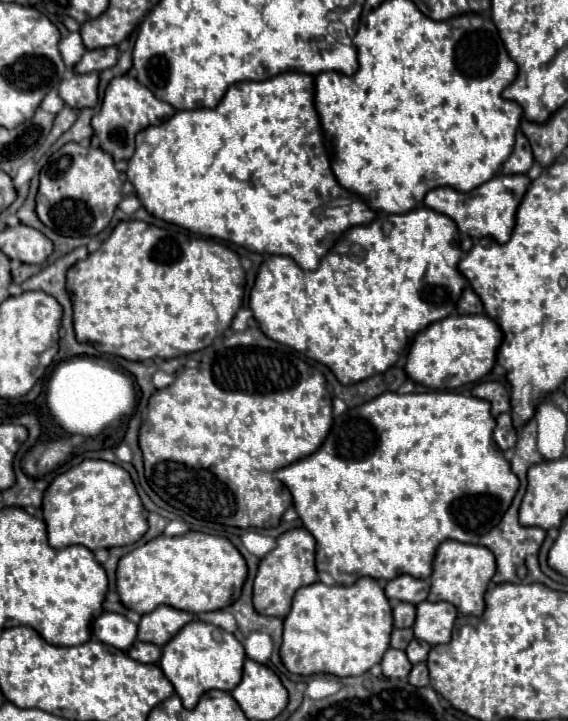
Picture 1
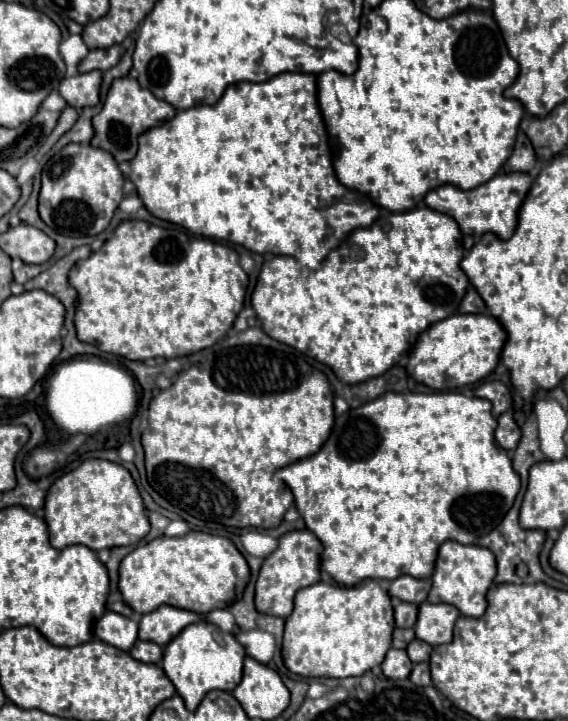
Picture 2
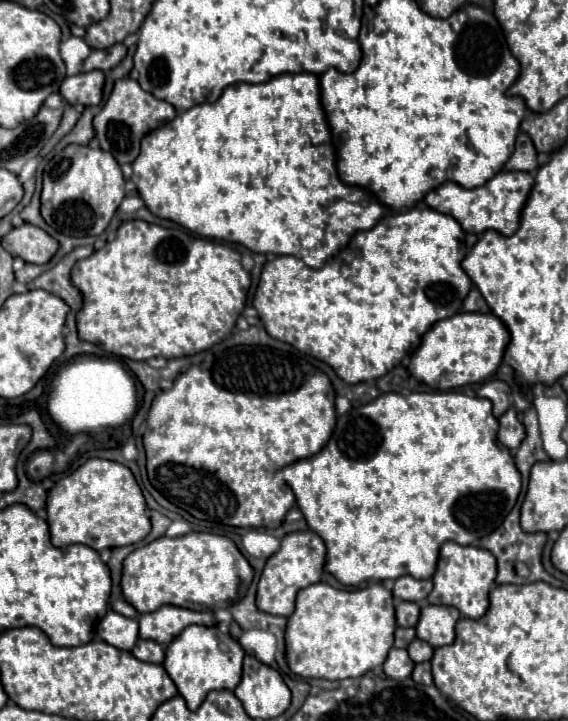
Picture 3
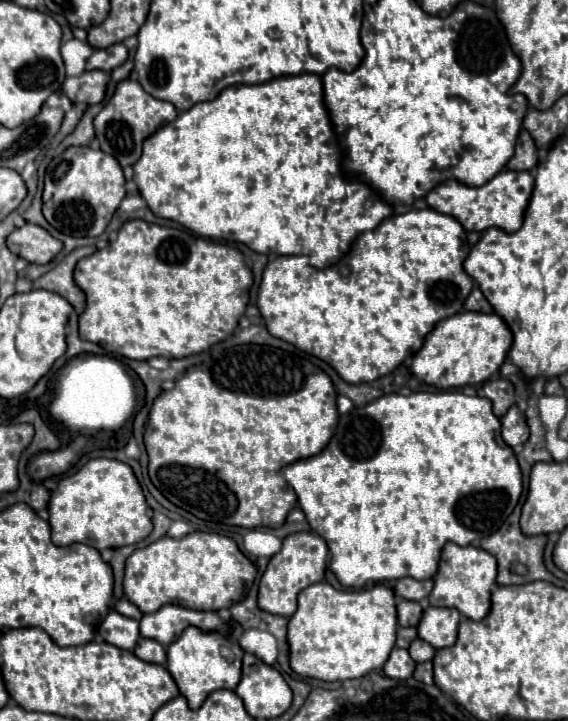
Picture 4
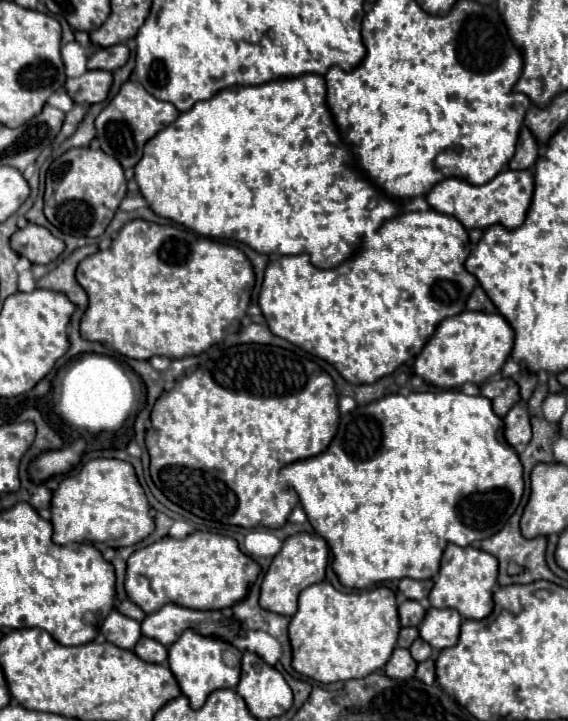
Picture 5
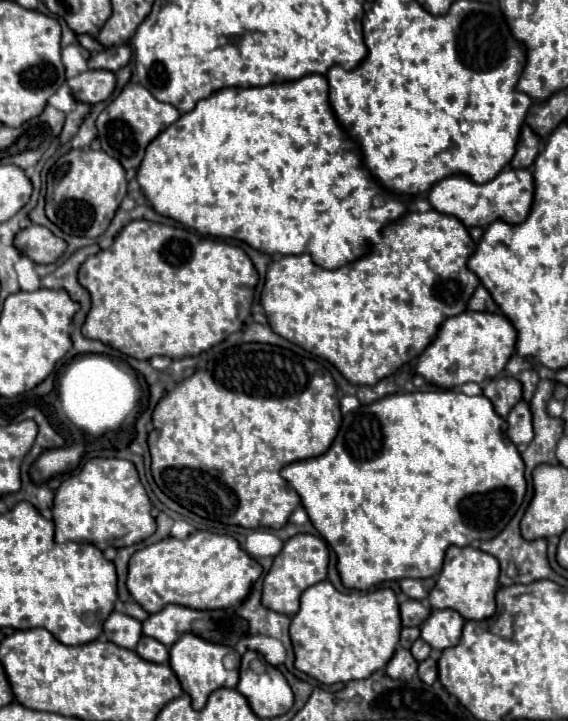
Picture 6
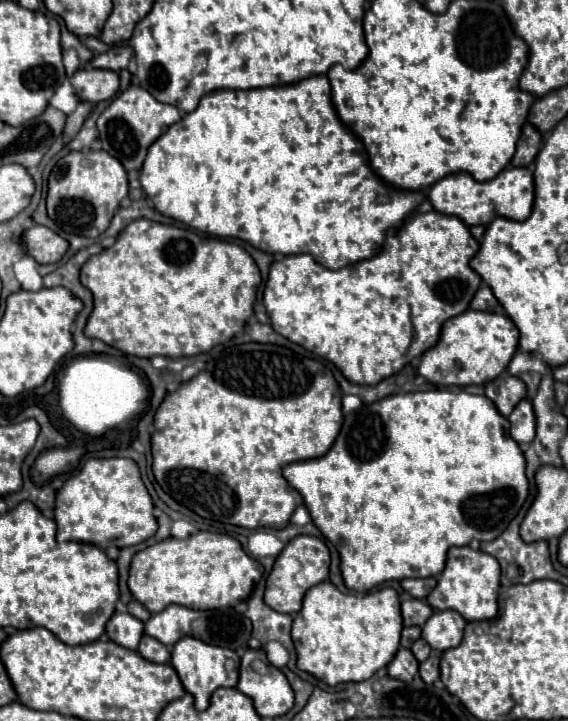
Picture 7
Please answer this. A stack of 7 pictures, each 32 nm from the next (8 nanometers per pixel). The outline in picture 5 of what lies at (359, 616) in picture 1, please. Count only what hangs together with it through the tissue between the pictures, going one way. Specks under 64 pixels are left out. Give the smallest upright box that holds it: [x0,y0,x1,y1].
[290,582,400,684]

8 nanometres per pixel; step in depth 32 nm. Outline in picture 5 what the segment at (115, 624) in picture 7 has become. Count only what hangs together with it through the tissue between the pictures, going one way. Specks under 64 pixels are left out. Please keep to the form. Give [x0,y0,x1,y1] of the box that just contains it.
[100,610,140,650]

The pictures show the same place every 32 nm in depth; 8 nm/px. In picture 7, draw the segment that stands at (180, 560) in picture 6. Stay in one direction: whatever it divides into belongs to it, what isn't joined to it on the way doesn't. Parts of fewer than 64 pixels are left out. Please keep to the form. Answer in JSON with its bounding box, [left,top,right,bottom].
[128,532,264,614]

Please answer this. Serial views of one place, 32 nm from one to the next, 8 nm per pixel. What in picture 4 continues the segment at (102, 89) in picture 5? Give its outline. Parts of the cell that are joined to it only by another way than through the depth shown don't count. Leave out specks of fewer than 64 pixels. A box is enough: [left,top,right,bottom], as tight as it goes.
[62,70,110,106]

